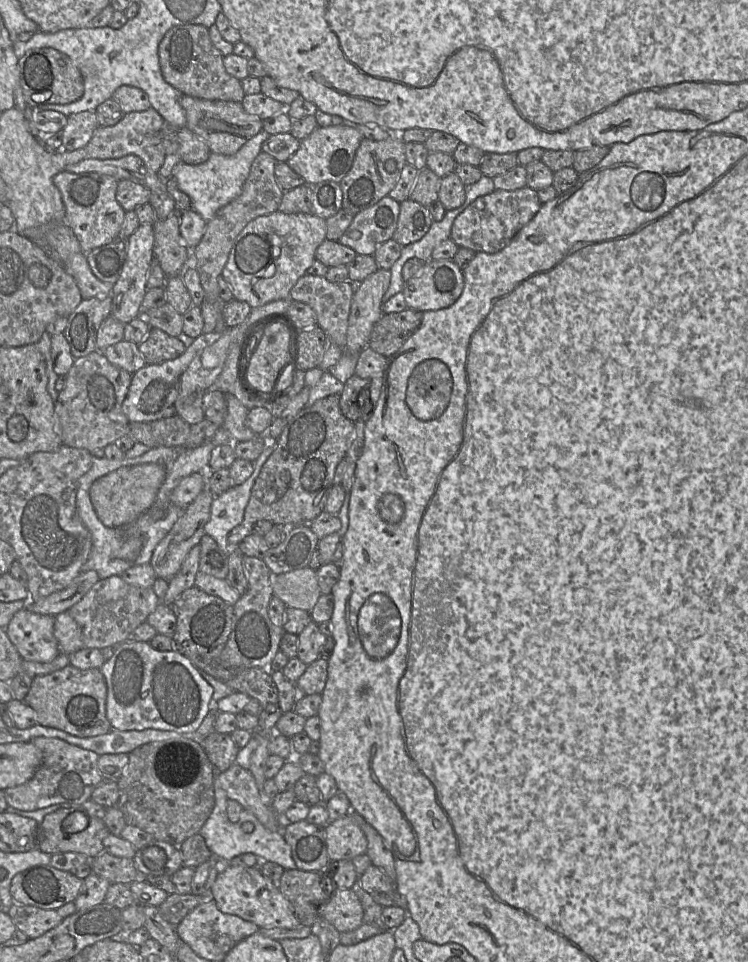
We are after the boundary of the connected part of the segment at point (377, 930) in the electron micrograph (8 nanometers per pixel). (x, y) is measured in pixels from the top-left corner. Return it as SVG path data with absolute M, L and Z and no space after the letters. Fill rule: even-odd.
M359 880L355 882L351 889L361 901L364 917L358 928L341 933L340 944L342 945L354 945L388 930L382 917L384 907L378 904L372 896L362 888Z

